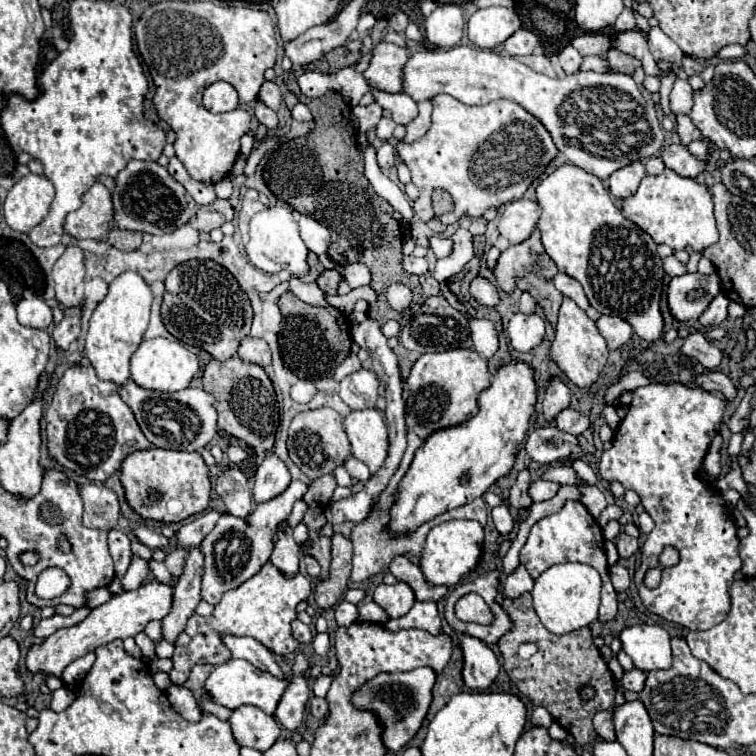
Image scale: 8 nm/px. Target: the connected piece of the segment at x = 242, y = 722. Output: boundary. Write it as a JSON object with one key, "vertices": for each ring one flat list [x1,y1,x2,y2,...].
{"vertices":[[240,706,230,716,234,738,240,746,266,752,280,736,280,726,274,716,258,710,256,706]]}

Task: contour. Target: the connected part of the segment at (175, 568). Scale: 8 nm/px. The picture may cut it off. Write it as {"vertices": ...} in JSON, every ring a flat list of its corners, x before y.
{"vertices":[[176,546,174,550,168,552,166,560,164,560,164,566,168,568,168,572,172,576,180,576,182,570,184,570,184,564,186,564,186,556,188,556,188,550,182,548,182,546]]}

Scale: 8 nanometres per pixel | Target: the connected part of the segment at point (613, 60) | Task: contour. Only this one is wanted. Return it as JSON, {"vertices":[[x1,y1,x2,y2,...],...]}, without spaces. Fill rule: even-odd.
{"vertices":[[608,50,606,52,608,60,610,60,610,66,614,72,622,72,622,74,632,74,636,66,640,66,640,62,628,54,622,54,618,50]]}

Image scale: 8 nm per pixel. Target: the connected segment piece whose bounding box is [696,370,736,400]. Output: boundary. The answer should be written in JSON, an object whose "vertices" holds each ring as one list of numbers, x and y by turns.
{"vertices":[[704,372,702,376,698,376,698,380,696,380,702,388,706,388,706,390,710,390,710,392,720,392,726,400,734,400,736,398,736,386,734,386,734,382,726,376,726,374,722,374,722,372]]}

